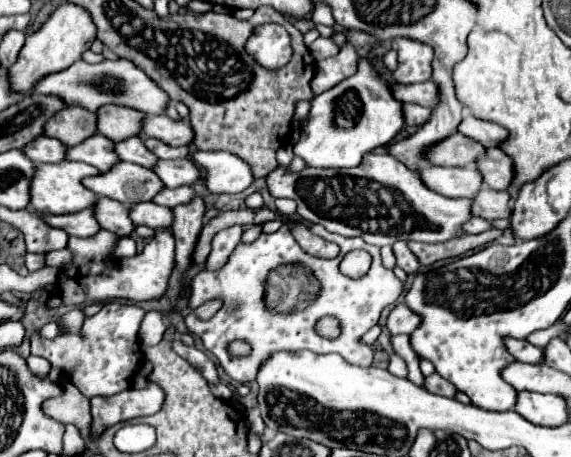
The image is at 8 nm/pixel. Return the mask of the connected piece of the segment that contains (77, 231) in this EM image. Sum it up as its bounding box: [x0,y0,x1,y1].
[42,210,100,238]

